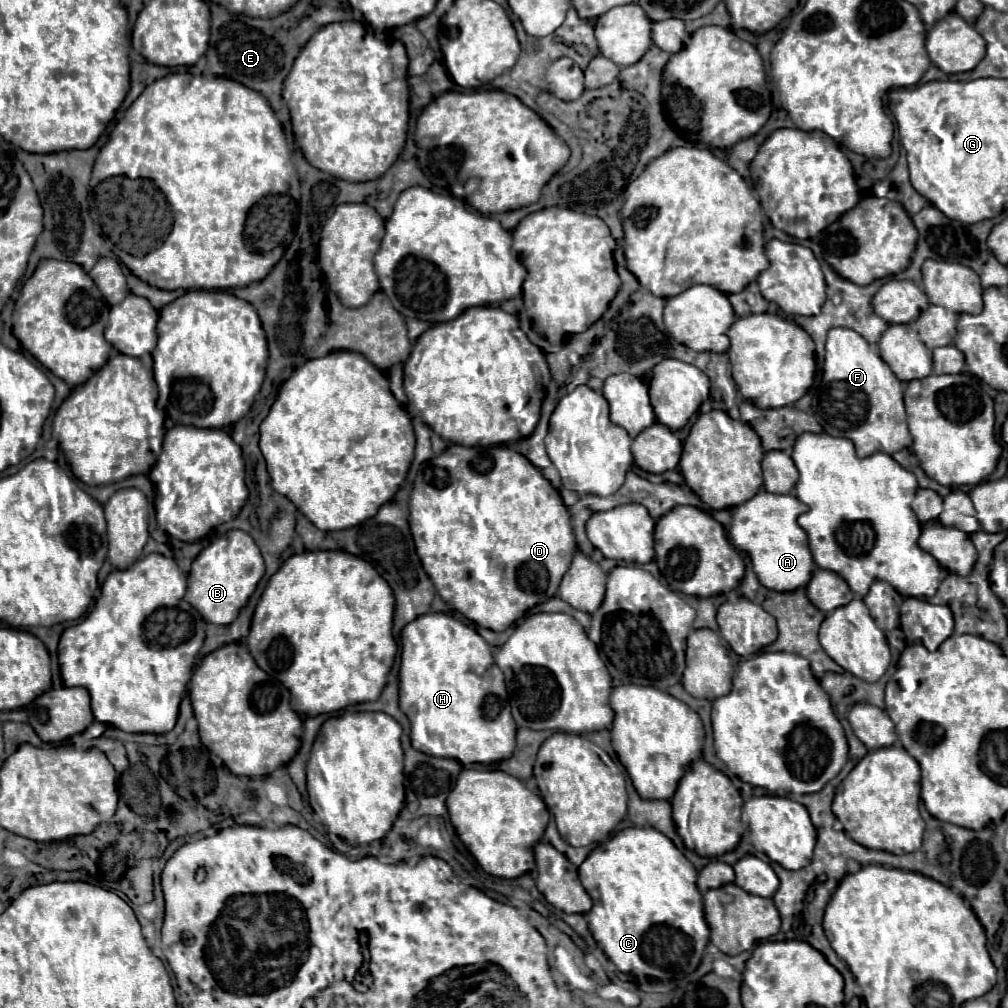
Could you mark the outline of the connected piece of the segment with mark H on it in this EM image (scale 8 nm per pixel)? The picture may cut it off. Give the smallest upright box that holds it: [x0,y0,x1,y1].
[400,613,516,765]

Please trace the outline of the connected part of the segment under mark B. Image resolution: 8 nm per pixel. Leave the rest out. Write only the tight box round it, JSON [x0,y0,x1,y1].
[186,531,264,625]

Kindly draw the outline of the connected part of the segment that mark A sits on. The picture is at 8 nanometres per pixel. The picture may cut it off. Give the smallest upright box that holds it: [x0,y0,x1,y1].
[730,491,814,591]

